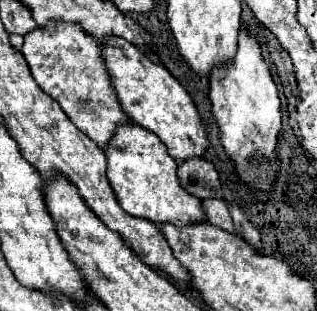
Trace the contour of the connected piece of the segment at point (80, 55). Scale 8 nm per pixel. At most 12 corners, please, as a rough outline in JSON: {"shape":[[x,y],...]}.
{"shape":[[52,19],[24,37],[36,83],[104,147],[130,121],[96,41]]}

